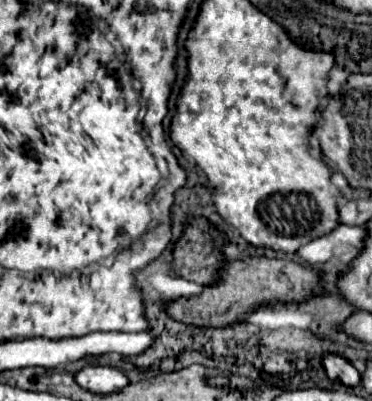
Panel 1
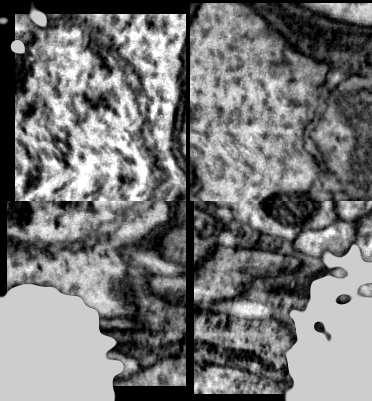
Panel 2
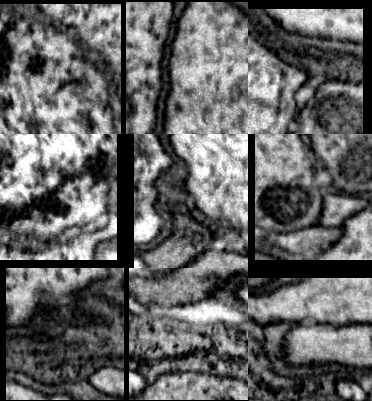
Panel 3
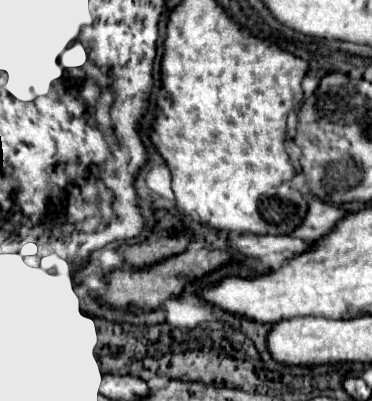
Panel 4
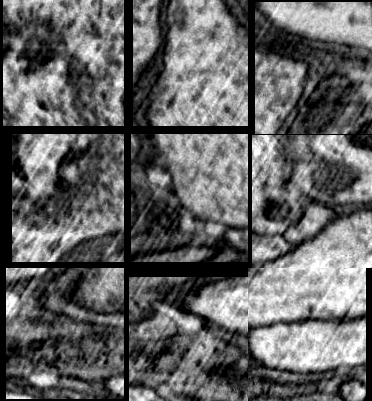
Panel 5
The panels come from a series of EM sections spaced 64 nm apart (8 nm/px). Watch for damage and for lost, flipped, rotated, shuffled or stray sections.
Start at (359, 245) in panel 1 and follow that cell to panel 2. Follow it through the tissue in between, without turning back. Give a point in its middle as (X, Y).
(339, 237)

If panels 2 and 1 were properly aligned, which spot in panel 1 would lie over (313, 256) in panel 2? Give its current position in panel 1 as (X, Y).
(305, 264)

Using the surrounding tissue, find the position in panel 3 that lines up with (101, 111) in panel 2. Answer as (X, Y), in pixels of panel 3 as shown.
(83, 101)

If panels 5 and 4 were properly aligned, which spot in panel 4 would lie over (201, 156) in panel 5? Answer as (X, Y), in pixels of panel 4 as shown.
(195, 162)

